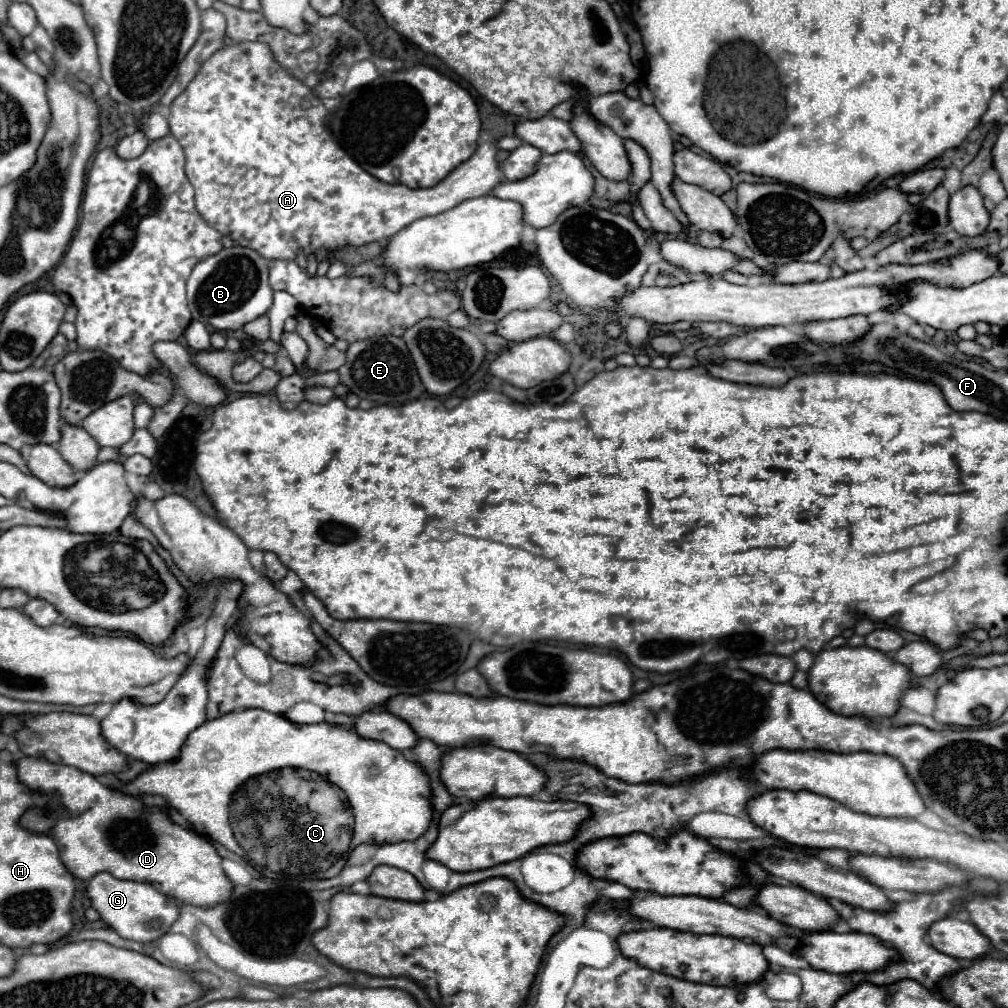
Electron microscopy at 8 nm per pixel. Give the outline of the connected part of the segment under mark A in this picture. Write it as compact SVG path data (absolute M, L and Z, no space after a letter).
M242 42L242 44L234 44L234 46L224 46L220 48L216 54L212 54L200 68L200 72L196 74L196 78L188 84L188 88L172 102L170 112L168 112L168 124L170 124L170 134L180 142L180 146L184 148L184 156L186 156L186 176L190 180L190 184L196 190L196 210L202 214L202 218L206 222L210 222L220 234L230 236L234 242L238 242L240 246L250 246L252 250L258 250L258 254L262 254L262 258L266 260L294 260L298 250L302 250L306 256L316 254L318 250L336 250L342 246L364 246L370 242L378 242L384 238L394 236L398 230L406 228L408 224L412 224L418 218L424 216L436 216L442 214L454 206L458 206L464 200L470 198L478 198L484 194L490 194L490 190L500 184L502 172L498 168L498 160L496 160L496 146L494 142L484 142L478 146L478 150L474 152L472 158L468 158L466 162L462 162L460 166L456 166L442 182L438 182L432 188L408 188L404 184L386 184L374 176L370 176L366 170L362 170L334 140L334 136L330 134L328 128L330 122L330 112L322 106L322 102L312 94L310 88L306 88L302 82L298 82L296 78L288 76L288 72L276 64L272 60L272 52L268 50L266 44L262 42Z

